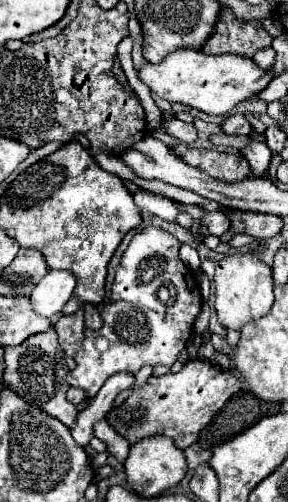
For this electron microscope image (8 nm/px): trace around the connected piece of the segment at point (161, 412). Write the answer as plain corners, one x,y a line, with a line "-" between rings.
191,359
179,373
167,373
161,377
151,375
147,383
137,387
121,407
107,413
107,421
131,445
151,435
167,435
179,449
187,449
199,439
199,431
239,389
241,381
231,371
221,371
207,359

